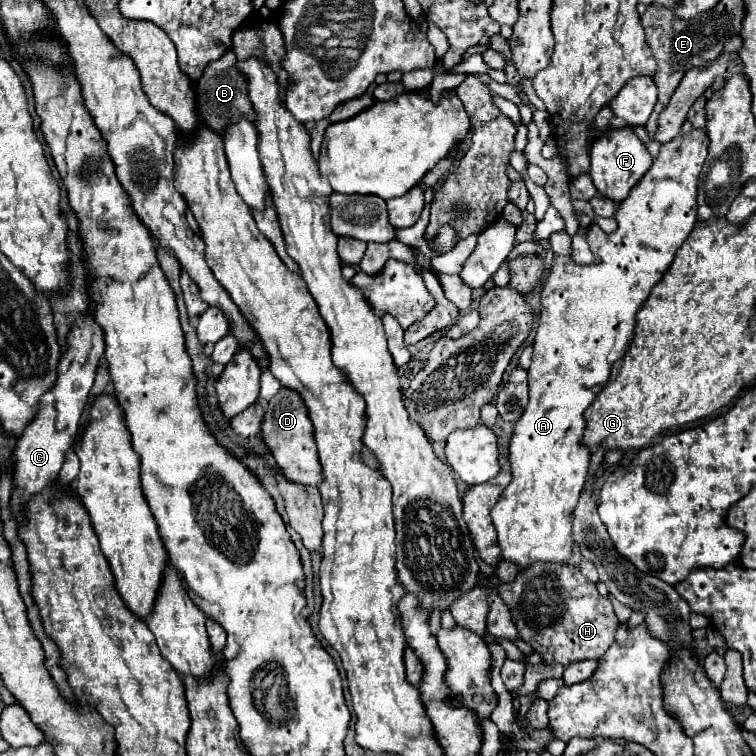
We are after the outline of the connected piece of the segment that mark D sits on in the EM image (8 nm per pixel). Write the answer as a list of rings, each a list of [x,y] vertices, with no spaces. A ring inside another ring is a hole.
[[[282,388],[266,406],[264,422],[262,422],[262,440],[266,442],[268,450],[272,452],[276,464],[280,466],[280,472],[286,476],[286,480],[292,480],[294,484],[300,484],[304,488],[314,486],[318,488],[322,482],[322,466],[316,452],[314,442],[314,428],[308,418],[308,410],[302,402],[302,398],[288,388]]]

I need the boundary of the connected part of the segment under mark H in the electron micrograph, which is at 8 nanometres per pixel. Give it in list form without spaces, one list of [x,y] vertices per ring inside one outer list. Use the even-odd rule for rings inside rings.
[[[536,562],[534,566],[522,570],[512,584],[500,584],[500,596],[504,604],[512,612],[514,626],[518,630],[518,636],[528,642],[548,664],[564,664],[576,660],[598,660],[614,642],[614,632],[618,628],[618,618],[614,614],[614,608],[608,598],[600,596],[596,586],[580,572],[578,566],[572,564],[558,564],[558,562]]]

